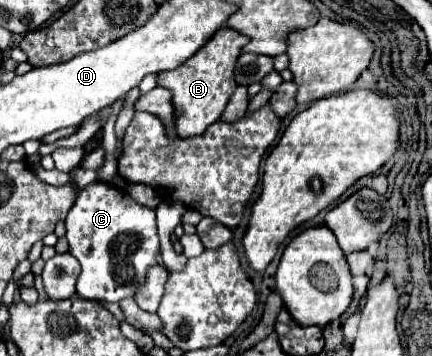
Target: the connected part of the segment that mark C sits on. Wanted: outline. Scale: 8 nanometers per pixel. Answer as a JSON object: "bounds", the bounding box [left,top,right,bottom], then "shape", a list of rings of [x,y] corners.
{"bounds":[66,183,160,303],"shape":[[[90,183],[78,193],[66,217],[66,239],[70,243],[70,255],[82,265],[76,283],[76,293],[82,299],[120,303],[126,297],[134,297],[146,281],[148,267],[160,263],[154,209],[136,203],[112,183]]]}

